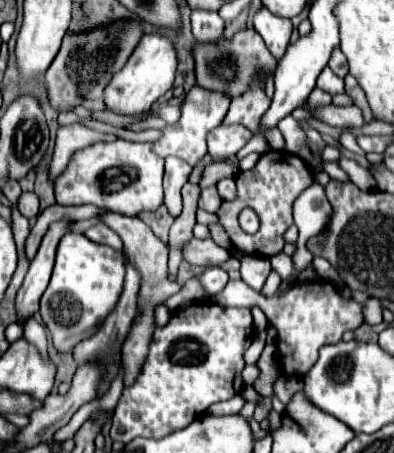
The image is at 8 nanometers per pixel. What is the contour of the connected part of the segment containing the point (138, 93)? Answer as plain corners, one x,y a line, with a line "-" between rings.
147,34
139,40
133,54
129,56
125,68
113,76
113,80
105,86
103,92
103,104
109,112
121,114
121,116
135,116
147,112
157,98
161,98
167,90
173,88
177,72
177,56
173,50
173,40
163,34

